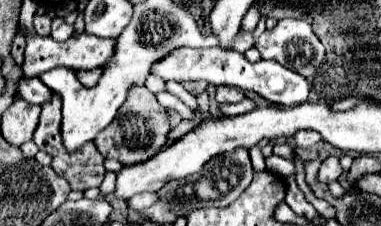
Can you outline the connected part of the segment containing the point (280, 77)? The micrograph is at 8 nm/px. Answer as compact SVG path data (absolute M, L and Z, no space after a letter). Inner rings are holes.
M178 47L172 53L168 53L166 57L162 57L160 61L156 61L152 65L152 73L166 81L168 79L178 81L178 83L206 81L212 85L230 85L230 87L238 87L242 91L254 91L254 93L262 95L264 99L268 99L270 103L278 103L282 107L300 105L308 99L308 93L310 93L308 81L304 77L300 77L298 73L282 67L280 63L276 63L276 61L250 63L242 53L224 51L220 47L208 47L208 49Z

